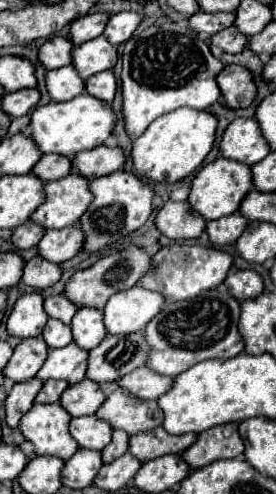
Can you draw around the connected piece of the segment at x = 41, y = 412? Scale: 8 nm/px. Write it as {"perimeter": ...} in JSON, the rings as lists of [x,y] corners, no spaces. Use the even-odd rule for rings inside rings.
{"perimeter":[[[59,402],[35,404],[19,422],[25,440],[35,446],[37,456],[57,456],[69,460],[77,452],[77,442],[69,434],[71,416]]]}

